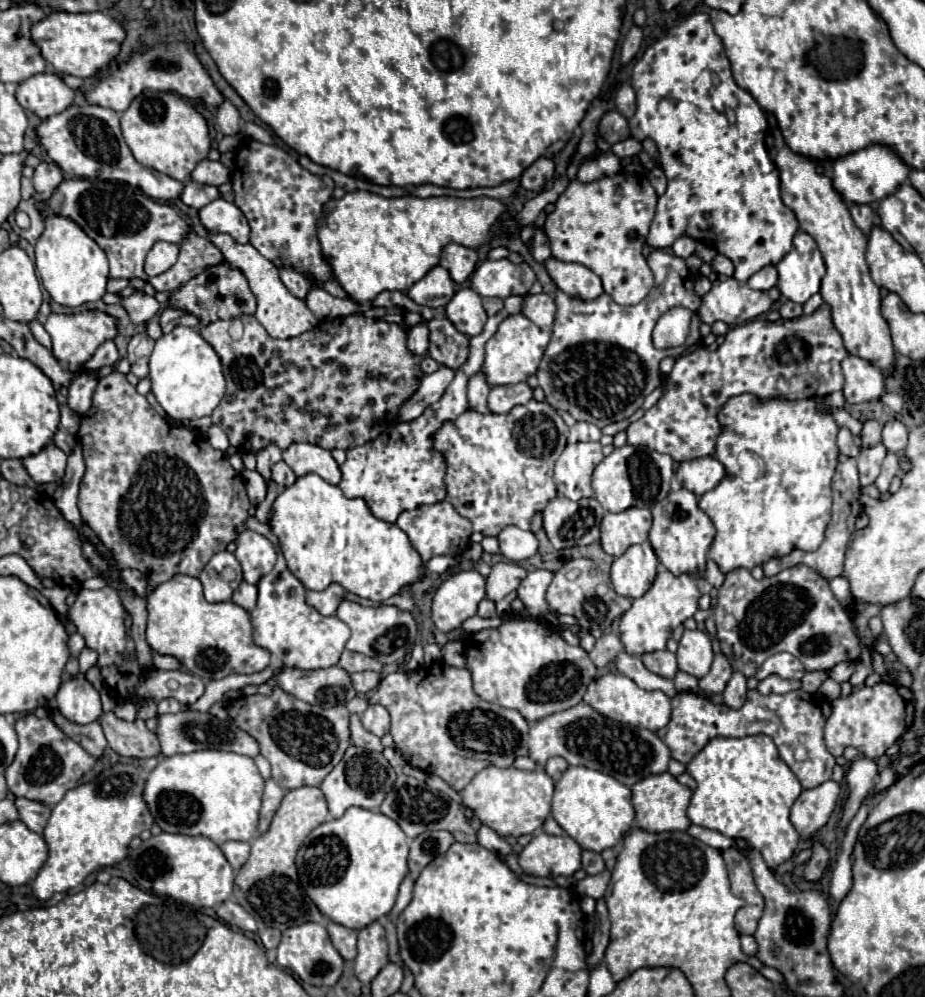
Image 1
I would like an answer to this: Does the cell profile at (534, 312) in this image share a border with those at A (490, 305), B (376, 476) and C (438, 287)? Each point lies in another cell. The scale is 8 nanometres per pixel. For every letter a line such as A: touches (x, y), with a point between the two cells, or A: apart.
A: apart
B: touches (521, 304)
C: apart

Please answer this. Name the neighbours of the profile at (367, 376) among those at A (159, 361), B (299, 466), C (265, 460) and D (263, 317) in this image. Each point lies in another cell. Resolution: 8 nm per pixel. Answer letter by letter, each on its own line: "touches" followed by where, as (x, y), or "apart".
A: touches (220, 364)
B: touches (310, 444)
C: touches (269, 445)
D: touches (281, 338)

